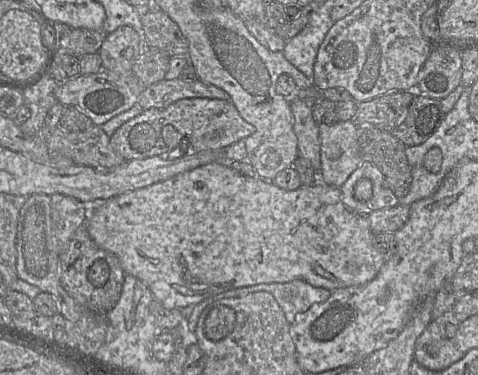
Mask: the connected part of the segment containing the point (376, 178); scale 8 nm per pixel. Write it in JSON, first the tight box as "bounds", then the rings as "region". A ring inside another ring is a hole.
{"bounds":[339,161,399,216],"region":[[[362,161],[339,188],[342,201],[353,212],[368,216],[372,212],[399,204],[382,172],[372,163]]]}

